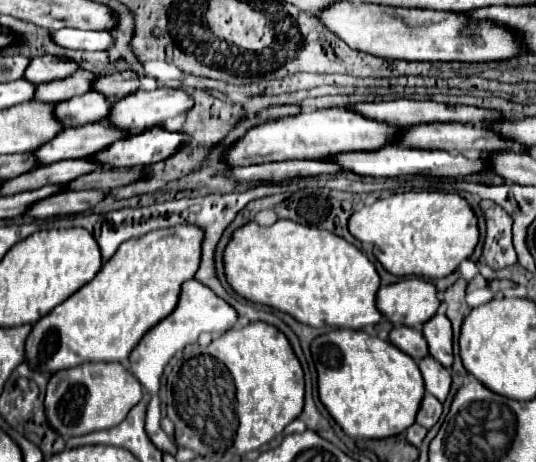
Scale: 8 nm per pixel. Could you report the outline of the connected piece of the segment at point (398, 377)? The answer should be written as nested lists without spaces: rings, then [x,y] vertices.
[[[330,331],[312,341],[314,363],[318,371],[318,393],[320,401],[328,409],[328,413],[336,419],[342,431],[348,437],[366,437],[366,439],[386,439],[400,435],[406,431],[418,415],[420,403],[424,399],[424,381],[422,373],[412,357],[402,353],[390,341],[382,341],[376,335],[366,331]]]

